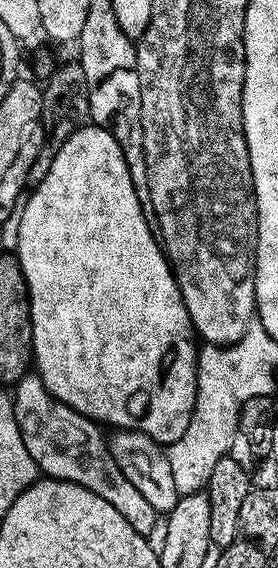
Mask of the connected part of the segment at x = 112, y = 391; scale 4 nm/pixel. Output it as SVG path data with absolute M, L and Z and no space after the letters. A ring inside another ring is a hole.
M84 125L74 131L61 145L53 157L53 165L49 165L49 173L45 173L45 181L34 184L31 196L26 196L19 215L19 248L17 254L19 264L25 273L27 292L31 302L31 328L33 329L34 370L41 377L45 389L55 398L57 403L69 405L77 413L89 417L93 422L106 425L120 431L140 431L160 445L176 443L189 429L189 417L193 413L193 405L197 397L197 336L191 325L191 318L185 309L185 301L181 297L179 282L167 261L166 254L153 230L152 224L141 209L141 201L133 189L133 181L129 177L129 169L125 165L125 157L121 153L121 145L117 145L115 136L103 127Z

